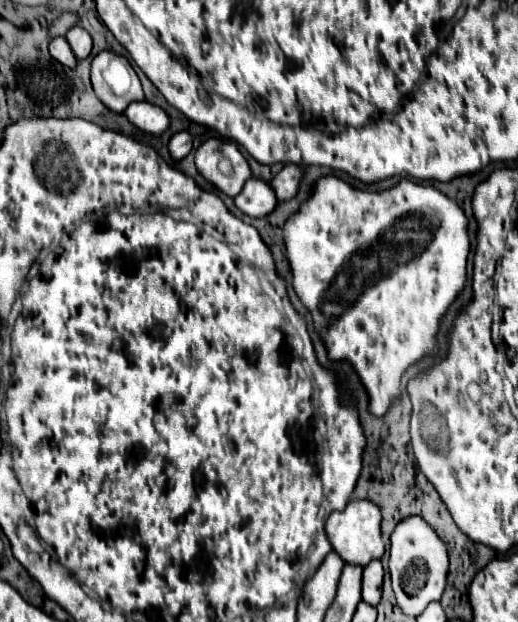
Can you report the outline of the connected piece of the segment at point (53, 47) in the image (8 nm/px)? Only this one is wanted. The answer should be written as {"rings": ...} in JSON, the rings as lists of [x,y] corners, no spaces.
{"rings":[[[52,38],[48,44],[48,52],[50,56],[54,56],[54,60],[58,60],[62,66],[66,68],[74,68],[76,60],[74,56],[70,56],[70,46],[66,44],[64,38]]]}

